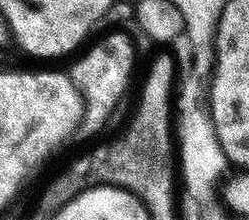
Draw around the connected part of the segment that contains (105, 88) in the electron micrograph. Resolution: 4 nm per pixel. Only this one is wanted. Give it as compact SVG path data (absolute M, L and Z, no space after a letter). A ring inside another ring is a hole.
M117 29L112 33L102 34L99 38L101 40L98 43L90 42L76 56L78 59L74 61L73 68L68 68L67 74L76 85L81 99L85 103L81 124L76 130L76 134L82 135L85 139L99 134L104 129L105 122L112 117L117 102L124 97L125 90L129 87L129 78L133 75L133 43L123 32L125 31Z

